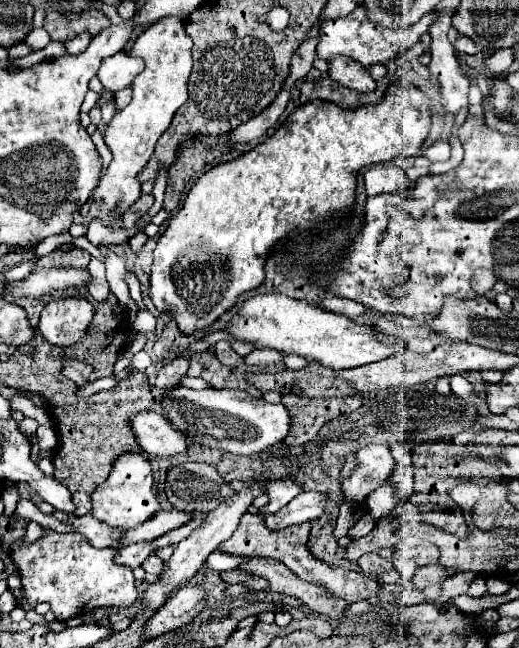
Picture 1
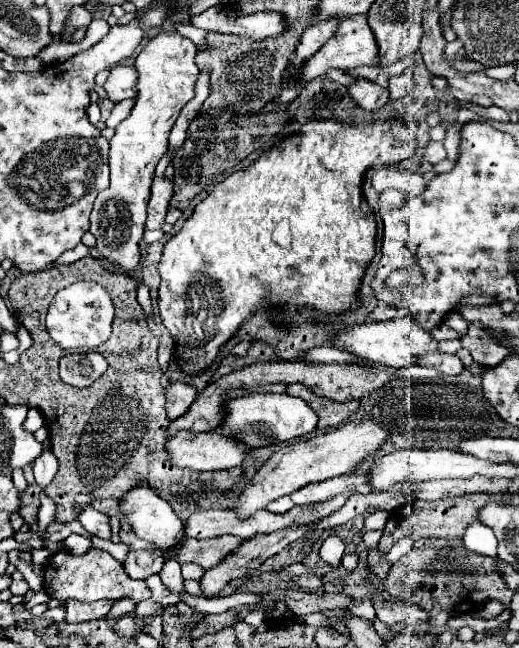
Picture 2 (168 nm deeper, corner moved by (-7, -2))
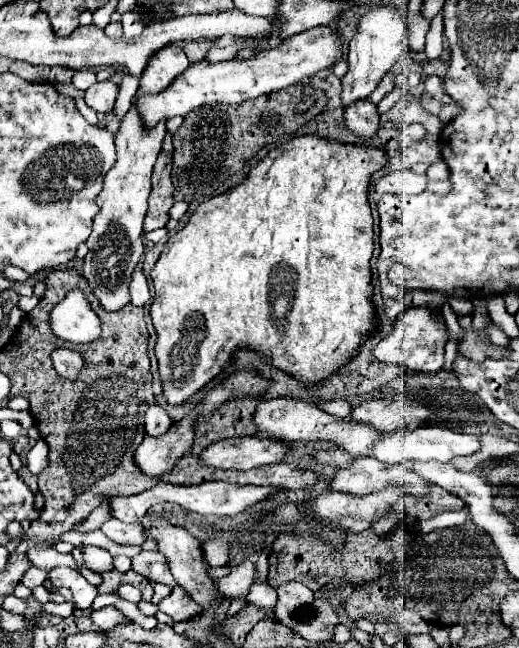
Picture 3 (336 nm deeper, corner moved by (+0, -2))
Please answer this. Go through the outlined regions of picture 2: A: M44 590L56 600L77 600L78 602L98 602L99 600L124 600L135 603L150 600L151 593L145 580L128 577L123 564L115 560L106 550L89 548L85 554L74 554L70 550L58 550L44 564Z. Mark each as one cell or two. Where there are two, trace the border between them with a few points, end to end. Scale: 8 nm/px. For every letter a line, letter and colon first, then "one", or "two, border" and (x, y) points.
A: one

